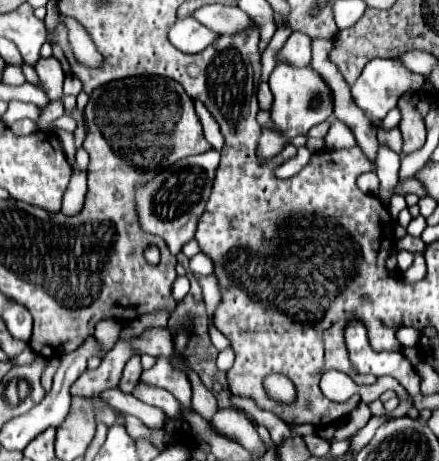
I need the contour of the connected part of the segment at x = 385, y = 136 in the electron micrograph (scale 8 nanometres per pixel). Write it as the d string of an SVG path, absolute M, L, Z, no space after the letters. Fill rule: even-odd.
M378 126L378 142L380 142L380 146L394 150L396 154L402 152L402 136L400 136L398 126L390 128L390 130L384 130L382 126Z

